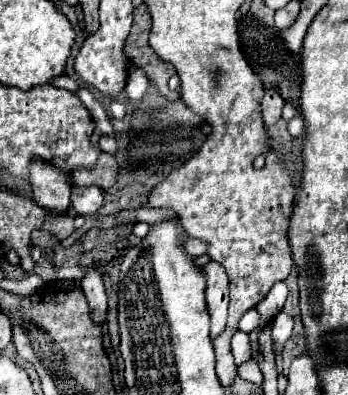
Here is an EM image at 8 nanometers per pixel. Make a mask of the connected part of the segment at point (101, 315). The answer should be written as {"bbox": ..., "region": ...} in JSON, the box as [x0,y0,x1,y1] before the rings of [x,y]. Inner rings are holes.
{"bbox":[81,273,107,325],"region":[[[89,273],[87,277],[83,277],[81,281],[81,289],[89,301],[91,313],[95,315],[93,321],[99,325],[107,323],[107,295],[105,295],[105,287],[101,281],[99,273]]]}

